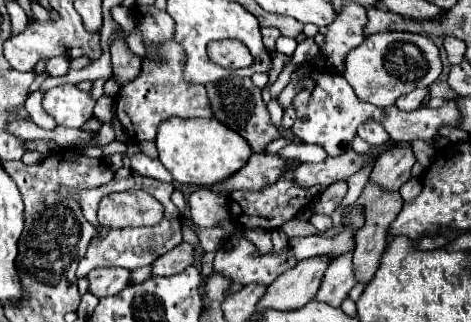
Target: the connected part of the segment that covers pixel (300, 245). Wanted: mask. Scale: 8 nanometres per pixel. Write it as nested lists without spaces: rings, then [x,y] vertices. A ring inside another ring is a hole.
[[[354,207],[348,213],[348,225],[342,233],[334,237],[324,237],[324,235],[292,237],[290,249],[298,261],[304,261],[310,257],[326,257],[328,261],[334,261],[338,255],[350,253],[354,249],[354,235],[358,227],[362,227],[362,219],[364,219],[362,207]]]

